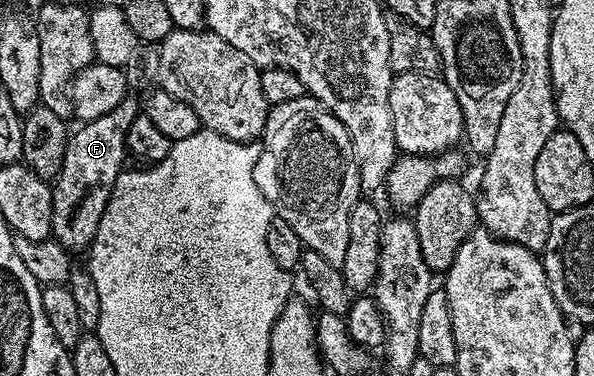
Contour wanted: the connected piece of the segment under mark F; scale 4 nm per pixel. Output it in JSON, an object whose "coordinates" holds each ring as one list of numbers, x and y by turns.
{"coordinates":[[125,98,114,110,102,114,102,118,81,123,80,129,68,138,61,170,52,184,52,234,51,239,67,248,69,253,83,253,91,249,102,222,102,214,112,200,112,187,120,172,125,171,124,139,134,118,142,115,142,104,133,98]]}

